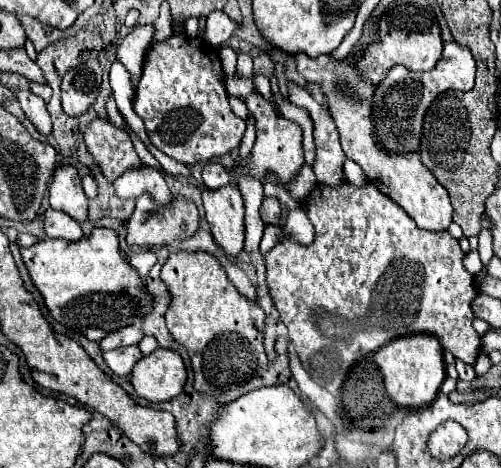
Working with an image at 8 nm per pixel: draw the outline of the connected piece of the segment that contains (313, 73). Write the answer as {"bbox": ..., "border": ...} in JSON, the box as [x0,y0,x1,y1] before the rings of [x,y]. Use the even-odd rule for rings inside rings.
{"bbox":[296,20,452,232],"border":[[[368,20],[366,28],[364,28],[362,44],[356,46],[358,54],[352,54],[344,62],[336,62],[328,54],[318,56],[318,58],[308,58],[306,54],[296,54],[298,72],[308,82],[322,86],[322,90],[328,98],[328,104],[330,104],[330,112],[332,112],[334,122],[338,126],[342,150],[346,152],[346,156],[352,158],[354,162],[358,162],[364,168],[368,180],[374,186],[378,186],[380,192],[390,196],[398,206],[402,206],[406,210],[406,214],[416,222],[416,226],[424,228],[424,230],[440,232],[440,230],[446,230],[452,222],[452,206],[450,206],[450,198],[448,198],[446,188],[436,182],[432,172],[420,162],[418,154],[390,156],[386,150],[380,150],[380,146],[376,144],[374,134],[372,134],[374,84],[364,82],[356,76],[354,62],[360,58],[360,54],[366,50],[366,46],[376,40],[376,34],[378,34],[376,26],[378,26],[376,20]]]}

